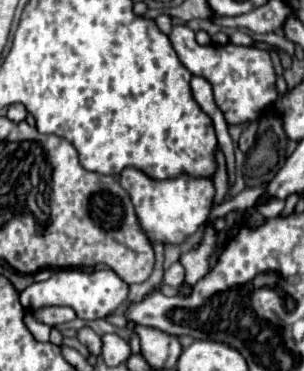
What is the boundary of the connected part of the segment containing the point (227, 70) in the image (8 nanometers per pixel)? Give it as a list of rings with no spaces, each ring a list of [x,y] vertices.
[[[178,24],[170,32],[170,42],[180,58],[180,62],[196,76],[206,78],[212,88],[214,88],[214,102],[222,110],[224,118],[228,124],[246,124],[278,100],[278,90],[276,90],[276,74],[272,66],[272,58],[268,50],[256,48],[256,46],[234,46],[234,44],[224,44],[224,46],[200,46],[196,42],[195,32],[188,28],[186,24]]]

